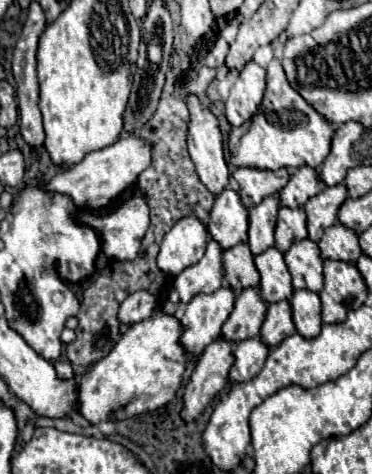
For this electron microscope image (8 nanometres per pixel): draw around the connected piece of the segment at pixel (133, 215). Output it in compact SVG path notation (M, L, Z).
M130 198L118 210L104 216L84 210L78 218L100 234L104 254L110 260L134 260L150 226L148 206L142 198Z

